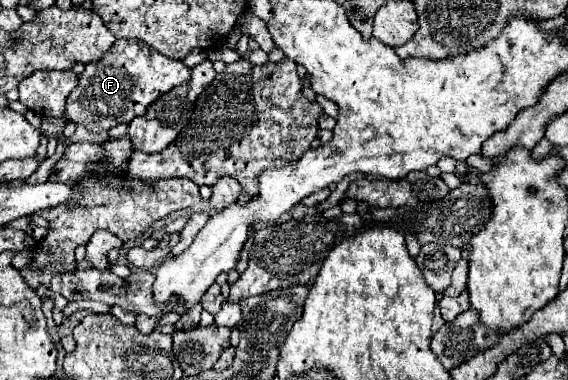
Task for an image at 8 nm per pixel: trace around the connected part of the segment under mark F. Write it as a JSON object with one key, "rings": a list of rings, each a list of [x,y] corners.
{"rings":[[[116,40],[98,62],[84,66],[78,86],[68,96],[64,116],[74,124],[82,124],[88,132],[100,134],[144,114],[152,100],[188,82],[188,76],[192,76],[192,70],[182,60],[166,58],[142,40]]]}

